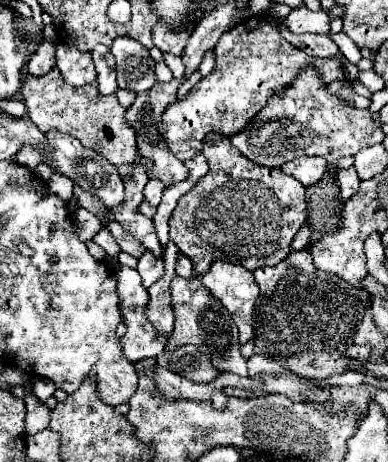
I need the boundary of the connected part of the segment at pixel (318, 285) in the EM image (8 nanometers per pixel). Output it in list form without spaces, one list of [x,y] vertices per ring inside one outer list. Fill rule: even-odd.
[[[308,250],[290,252],[280,264],[270,268],[258,268],[254,276],[260,288],[254,312],[254,354],[278,360],[288,370],[310,380],[336,376],[346,370],[354,370],[354,366],[358,366],[356,360],[344,356],[344,352],[346,346],[352,346],[356,324],[364,318],[364,312],[372,304],[372,298],[364,288],[356,288],[338,278],[336,274],[316,270]]]

